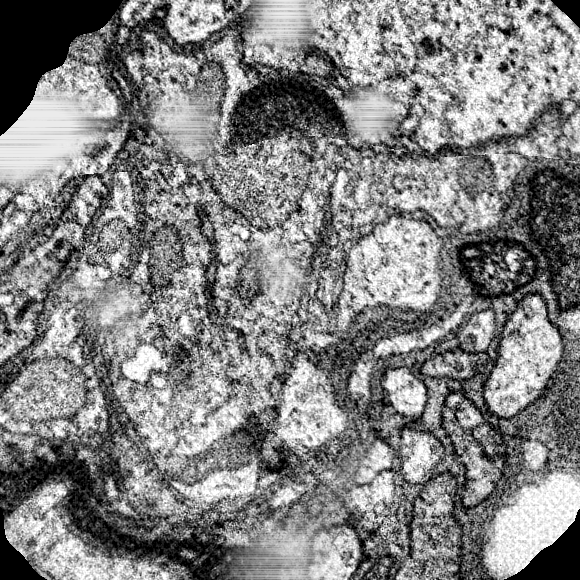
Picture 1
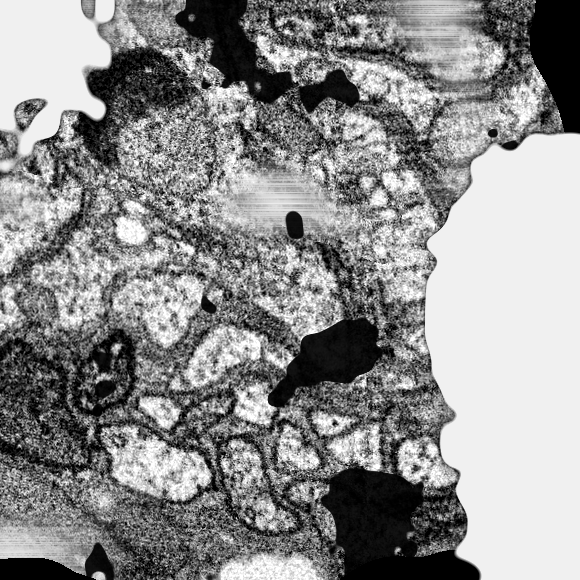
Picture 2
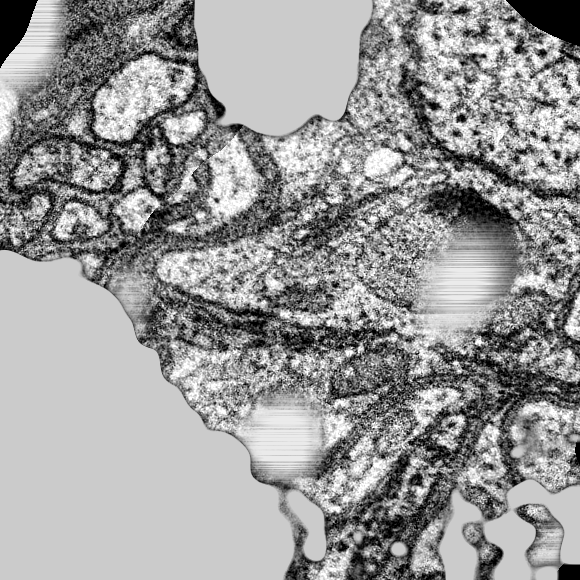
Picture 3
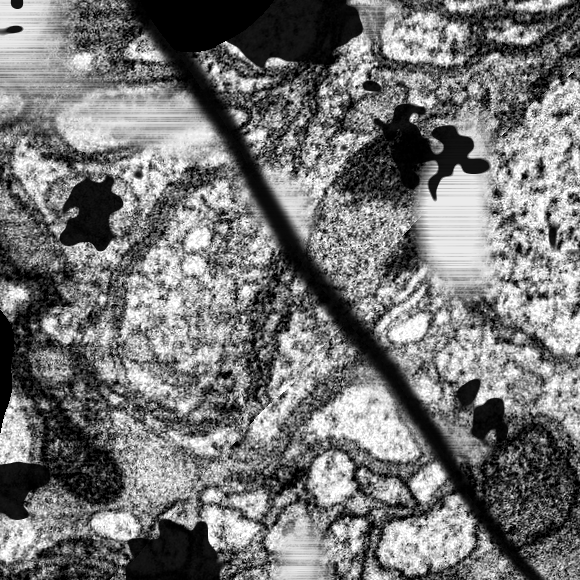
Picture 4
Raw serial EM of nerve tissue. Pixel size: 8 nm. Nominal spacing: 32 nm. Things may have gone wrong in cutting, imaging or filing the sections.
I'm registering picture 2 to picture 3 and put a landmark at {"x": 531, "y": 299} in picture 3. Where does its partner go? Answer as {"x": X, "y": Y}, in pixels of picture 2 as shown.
{"x": 141, "y": 23}

